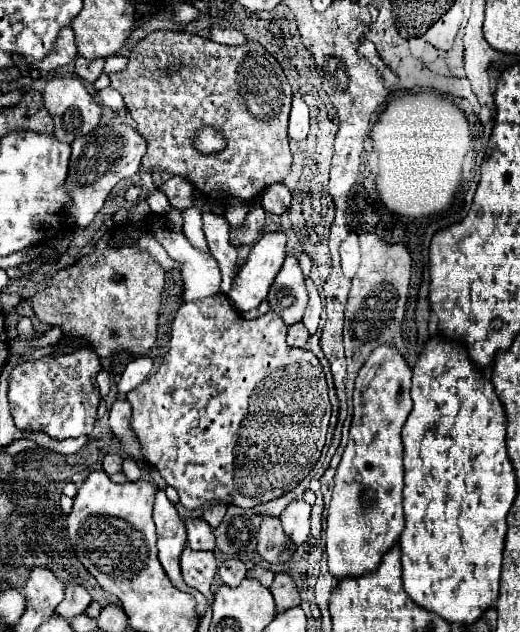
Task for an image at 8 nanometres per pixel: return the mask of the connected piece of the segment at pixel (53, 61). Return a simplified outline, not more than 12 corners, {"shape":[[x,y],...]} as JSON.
{"shape":[[63,27],[55,49],[29,69],[53,71],[77,55],[71,27]]}

